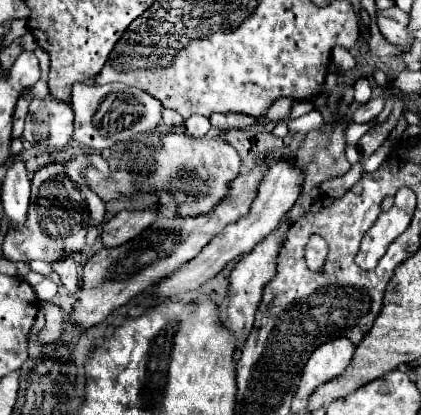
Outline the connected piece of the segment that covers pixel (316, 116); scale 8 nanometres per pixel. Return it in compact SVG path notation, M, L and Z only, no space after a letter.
M311 109L309 113L305 113L305 115L301 115L301 117L293 119L293 121L289 121L289 131L291 131L291 133L307 135L309 131L323 127L323 123L325 123L323 113L317 111L317 109Z

